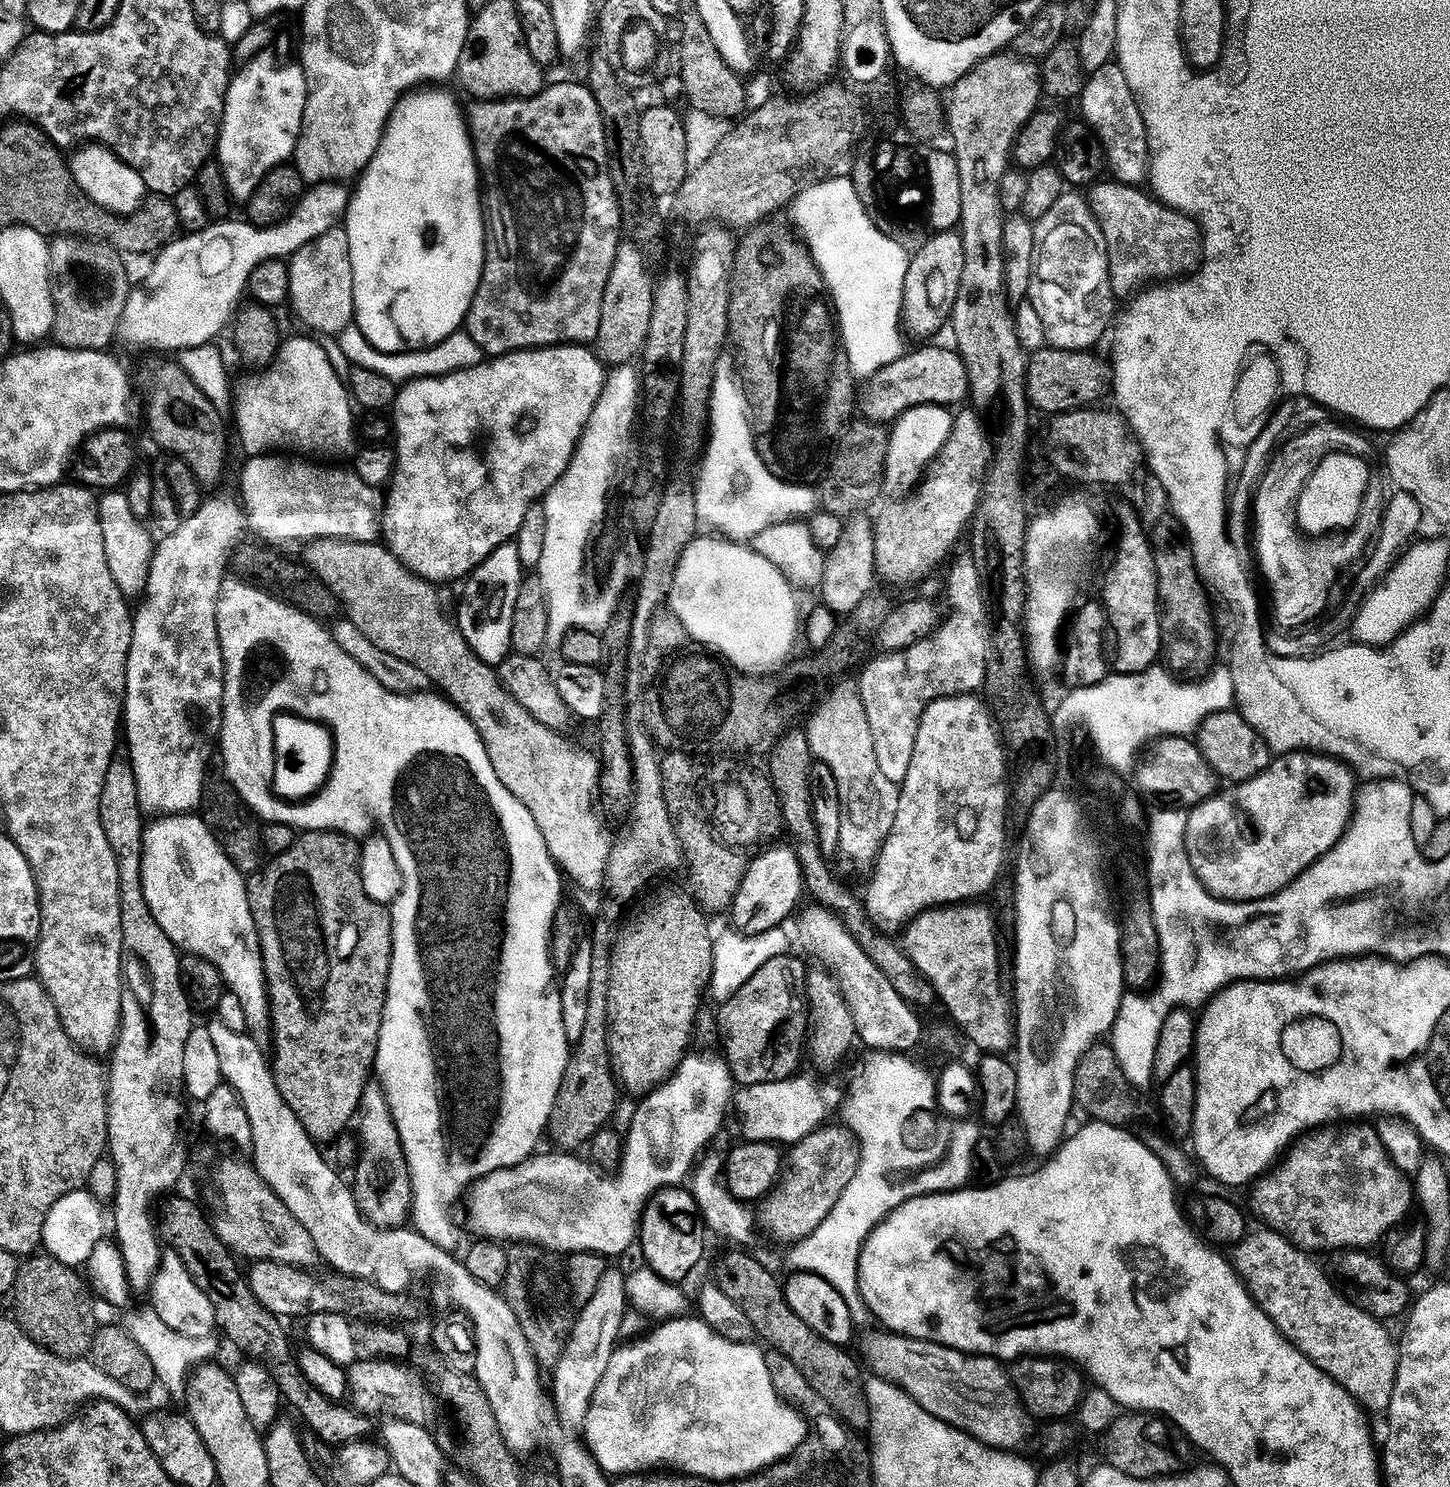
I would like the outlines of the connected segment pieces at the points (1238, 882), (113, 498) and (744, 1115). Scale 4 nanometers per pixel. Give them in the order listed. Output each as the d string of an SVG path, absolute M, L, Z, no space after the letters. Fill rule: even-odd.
M1289 753L1276 758L1276 761L1268 769L1257 771L1250 780L1237 783L1235 786L1228 786L1224 793L1213 794L1208 799L1195 805L1187 813L1188 825L1184 831L1186 854L1189 856L1190 866L1200 885L1203 886L1217 900L1227 900L1229 904L1249 904L1255 900L1268 900L1272 896L1278 895L1285 887L1294 883L1316 860L1327 854L1345 833L1350 819L1353 817L1354 797L1358 792L1358 782L1341 761L1335 758L1316 758L1312 768L1307 764L1305 757L1299 753Z
M118 490L107 491L98 503L103 544L106 546L110 572L118 582L125 599L139 599L147 588L150 564L156 547L155 539L152 540L151 534L146 530L148 528L134 516L127 493Z
M792 1076L787 1080L759 1083L758 1086L741 1087L736 1091L734 1110L737 1110L743 1120L742 1138L747 1143L767 1142L793 1146L821 1129L827 1121L826 1104L813 1082L806 1078Z

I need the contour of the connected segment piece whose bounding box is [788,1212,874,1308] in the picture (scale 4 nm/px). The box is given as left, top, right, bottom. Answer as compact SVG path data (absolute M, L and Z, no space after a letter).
M833 1212L810 1237L794 1244L789 1251L788 1264L791 1271L808 1272L825 1279L836 1288L847 1305L856 1308L862 1302L859 1289L860 1252L874 1222L862 1214L839 1214Z

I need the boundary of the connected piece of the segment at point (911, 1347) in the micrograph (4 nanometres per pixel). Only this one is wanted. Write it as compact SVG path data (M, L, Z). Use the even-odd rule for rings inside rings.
M887 1330L868 1332L860 1340L860 1352L864 1355L863 1363L873 1377L896 1385L905 1392L922 1410L926 1410L934 1418L946 1422L959 1432L989 1444L991 1448L1012 1450L1012 1432L1020 1432L1020 1411L1024 1409L1020 1397L1012 1387L1009 1373L1005 1365L990 1356L970 1356L967 1352L959 1352L941 1344L932 1344L929 1340L912 1340L909 1336L901 1336Z

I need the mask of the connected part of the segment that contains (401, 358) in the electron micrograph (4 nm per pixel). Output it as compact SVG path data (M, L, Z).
M355 324L342 331L338 335L341 352L359 369L369 373L378 374L385 379L402 384L410 380L424 379L428 376L451 375L455 371L463 371L466 368L475 368L483 363L486 354L473 341L471 335L465 331L456 332L450 338L430 348L417 349L404 353L384 353L370 346L367 339Z

